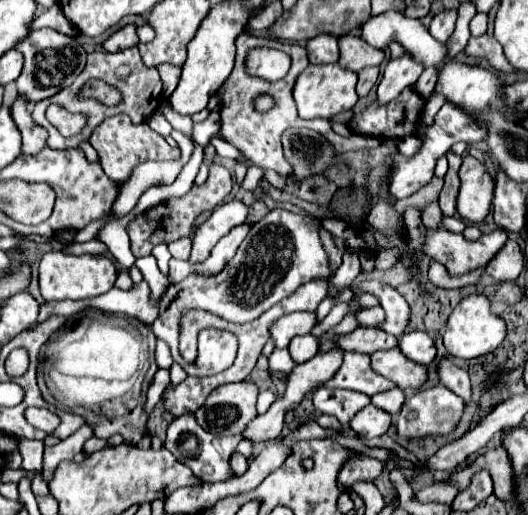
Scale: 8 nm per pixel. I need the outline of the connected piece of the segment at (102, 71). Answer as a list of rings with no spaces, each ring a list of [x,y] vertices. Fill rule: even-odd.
[[[137,47],[119,51],[119,53],[93,51],[93,53],[87,55],[87,65],[85,65],[83,73],[81,73],[69,87],[65,87],[63,91],[59,91],[57,95],[53,95],[53,97],[49,97],[49,99],[43,99],[43,101],[35,103],[35,107],[33,107],[33,119],[35,119],[37,125],[43,125],[43,127],[49,131],[49,139],[47,139],[47,145],[49,145],[49,147],[53,147],[53,149],[73,147],[73,149],[75,149],[75,147],[81,145],[81,141],[89,141],[93,129],[95,129],[99,123],[103,123],[105,119],[109,119],[109,117],[113,117],[113,115],[117,115],[117,113],[123,113],[123,111],[125,111],[127,115],[131,115],[131,121],[133,121],[135,125],[145,123],[147,117],[157,111],[157,107],[159,107],[159,97],[161,97],[161,79],[159,79],[159,75],[157,75],[155,69],[151,71],[151,69],[141,61],[141,55],[139,55],[139,49],[137,49]],[[91,77],[103,79],[103,81],[107,81],[109,85],[117,87],[117,89],[123,93],[125,101],[123,101],[121,105],[117,105],[117,107],[107,107],[107,105],[103,105],[103,103],[99,103],[99,101],[95,101],[95,99],[89,99],[89,101],[77,99],[77,91],[79,91],[81,85],[83,85],[87,79],[91,79]],[[49,103],[59,103],[59,105],[63,105],[69,113],[85,113],[85,107],[87,107],[87,103],[89,103],[87,109],[89,109],[91,113],[87,113],[89,121],[87,121],[87,127],[83,129],[83,133],[77,135],[77,137],[73,137],[73,139],[65,139],[65,137],[47,121],[47,117],[45,117],[45,109],[49,107]]]

